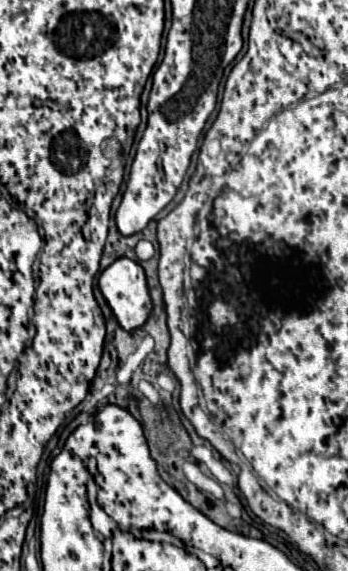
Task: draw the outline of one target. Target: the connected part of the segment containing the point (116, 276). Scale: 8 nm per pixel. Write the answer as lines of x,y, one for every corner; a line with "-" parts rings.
120,257
116,259
108,269
104,269
104,273
98,279
98,287
106,299
106,303
110,305
110,309
114,311
120,327
124,331
134,331
138,327
142,327
152,311
152,301
150,301
150,293
146,287
146,277
144,277
144,269
128,259
128,257

